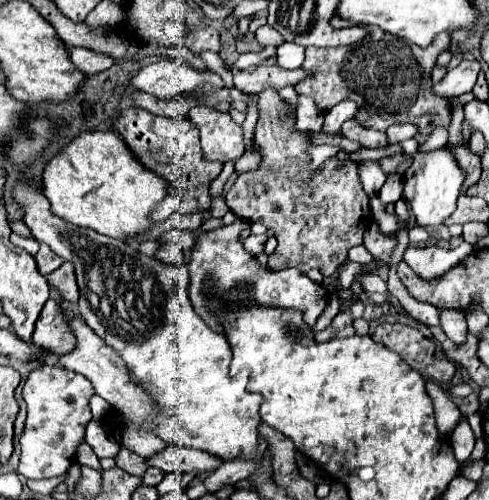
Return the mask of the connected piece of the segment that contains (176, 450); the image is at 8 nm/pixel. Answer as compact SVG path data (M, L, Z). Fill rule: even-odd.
M168 445L162 453L148 459L148 465L158 467L164 473L180 471L180 473L198 475L198 473L212 473L222 465L222 461L206 451L186 449L182 445Z

